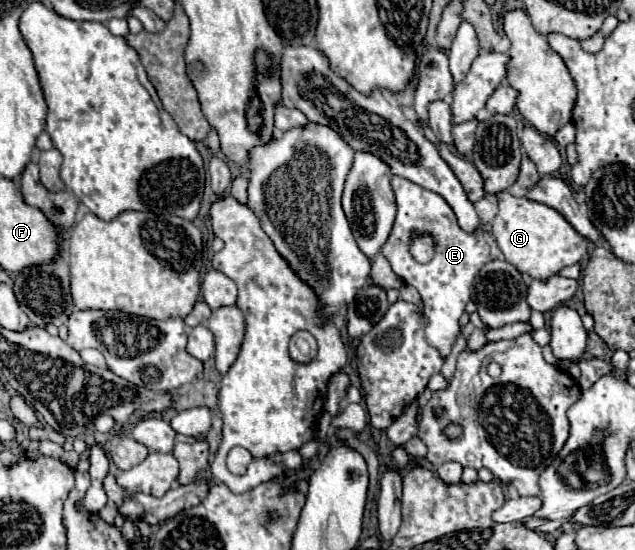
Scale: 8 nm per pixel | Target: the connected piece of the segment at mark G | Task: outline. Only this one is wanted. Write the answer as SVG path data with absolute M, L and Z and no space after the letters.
M508 191L498 193L498 207L500 211L492 223L492 235L498 243L498 249L504 253L504 259L512 263L520 273L544 281L584 257L588 241L578 235L576 229L552 207L532 199L512 197Z

